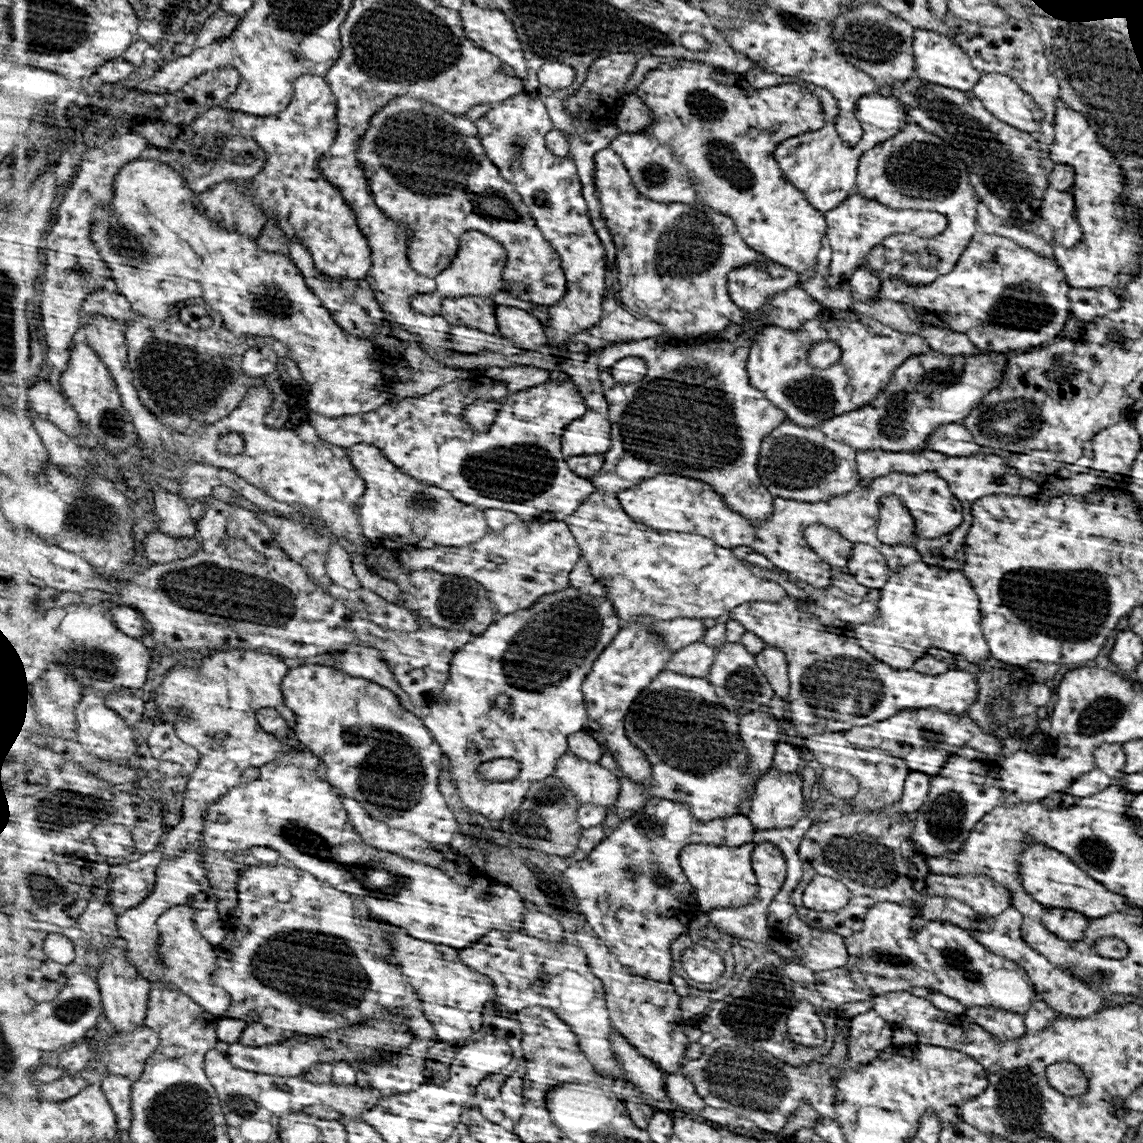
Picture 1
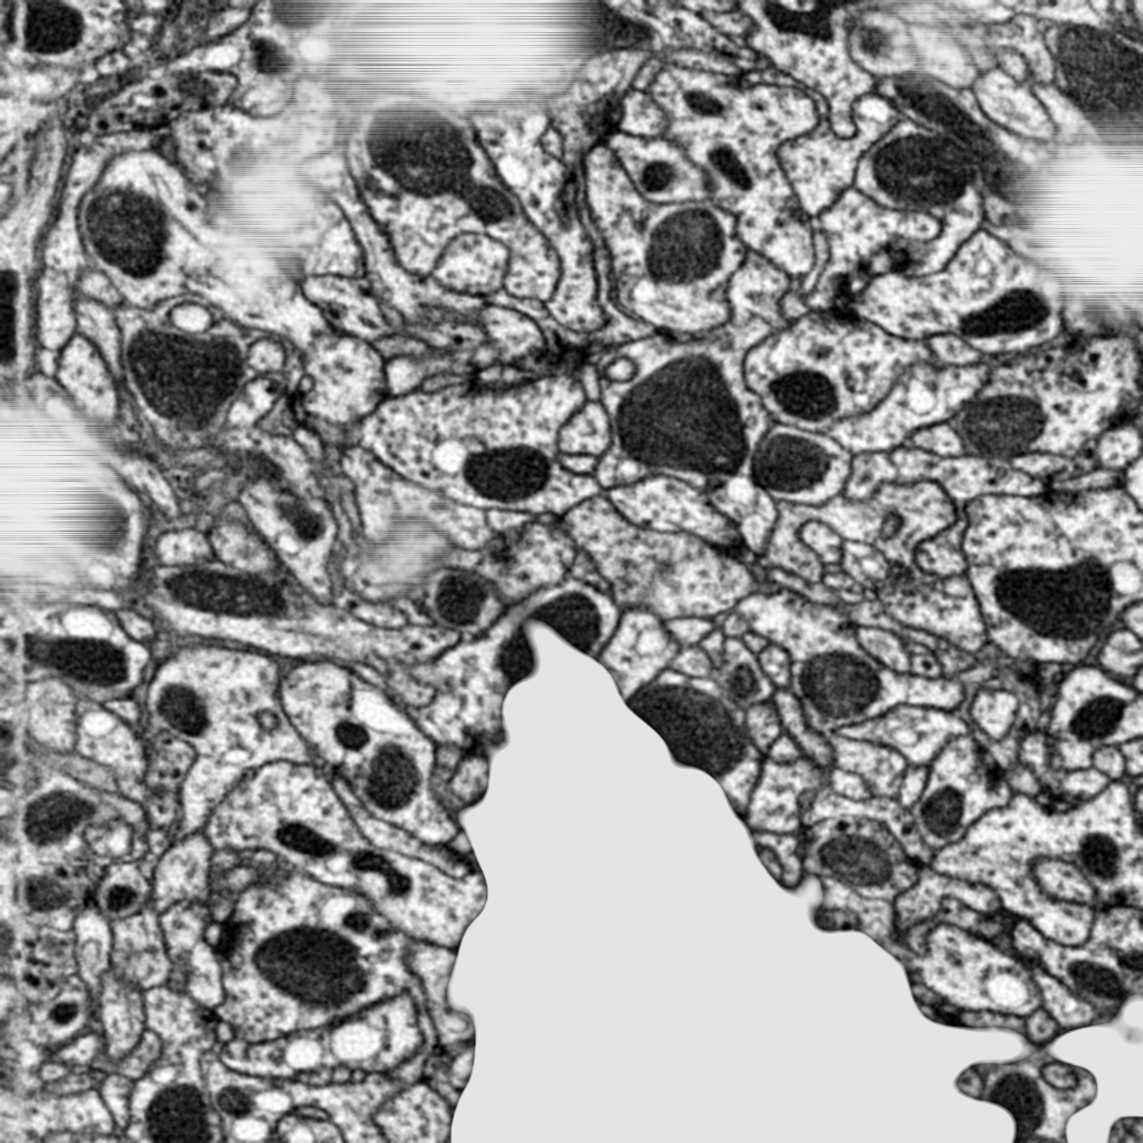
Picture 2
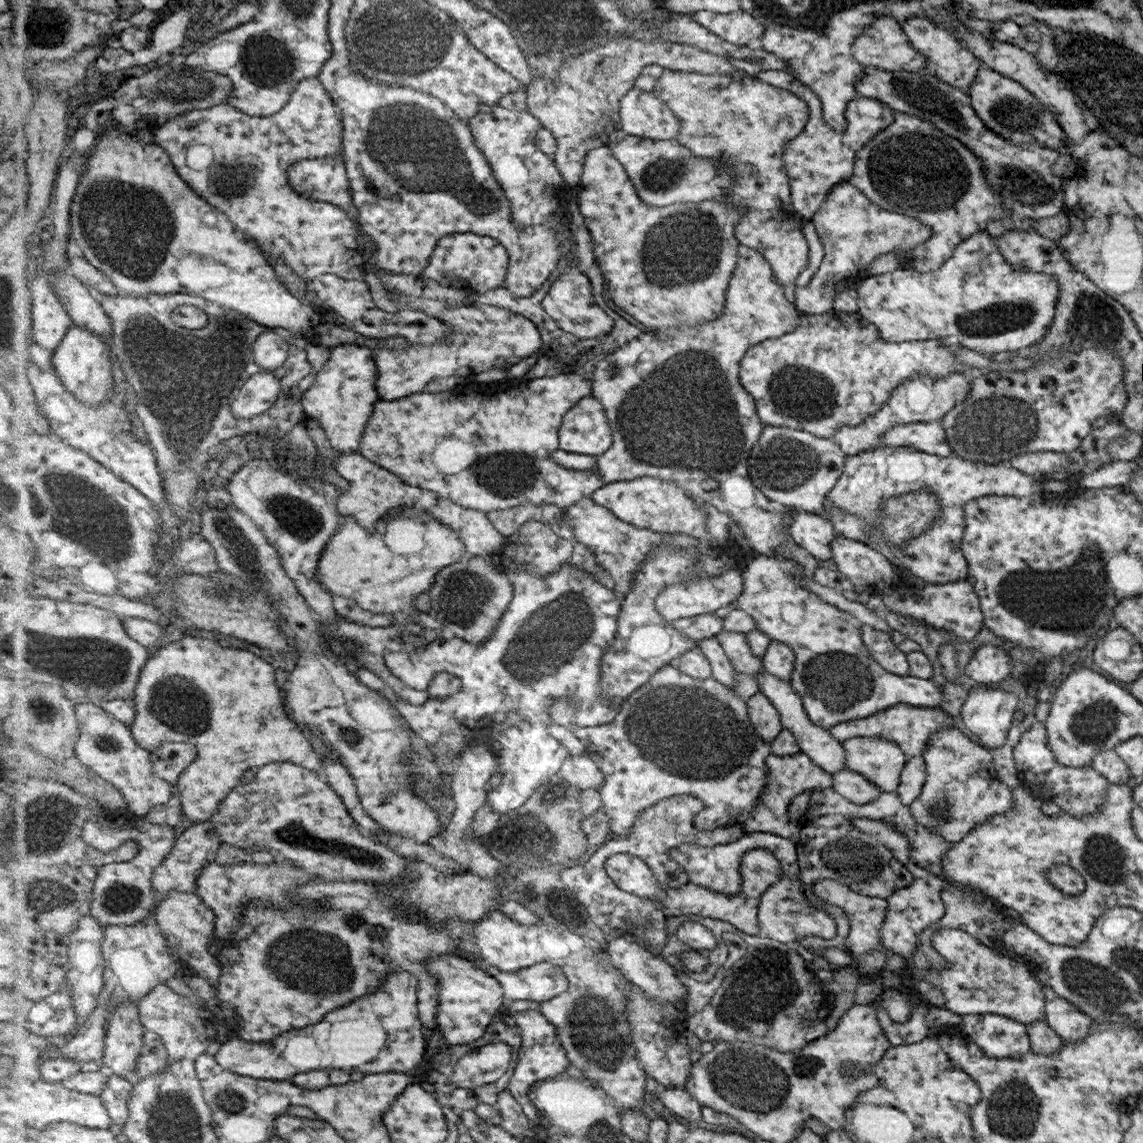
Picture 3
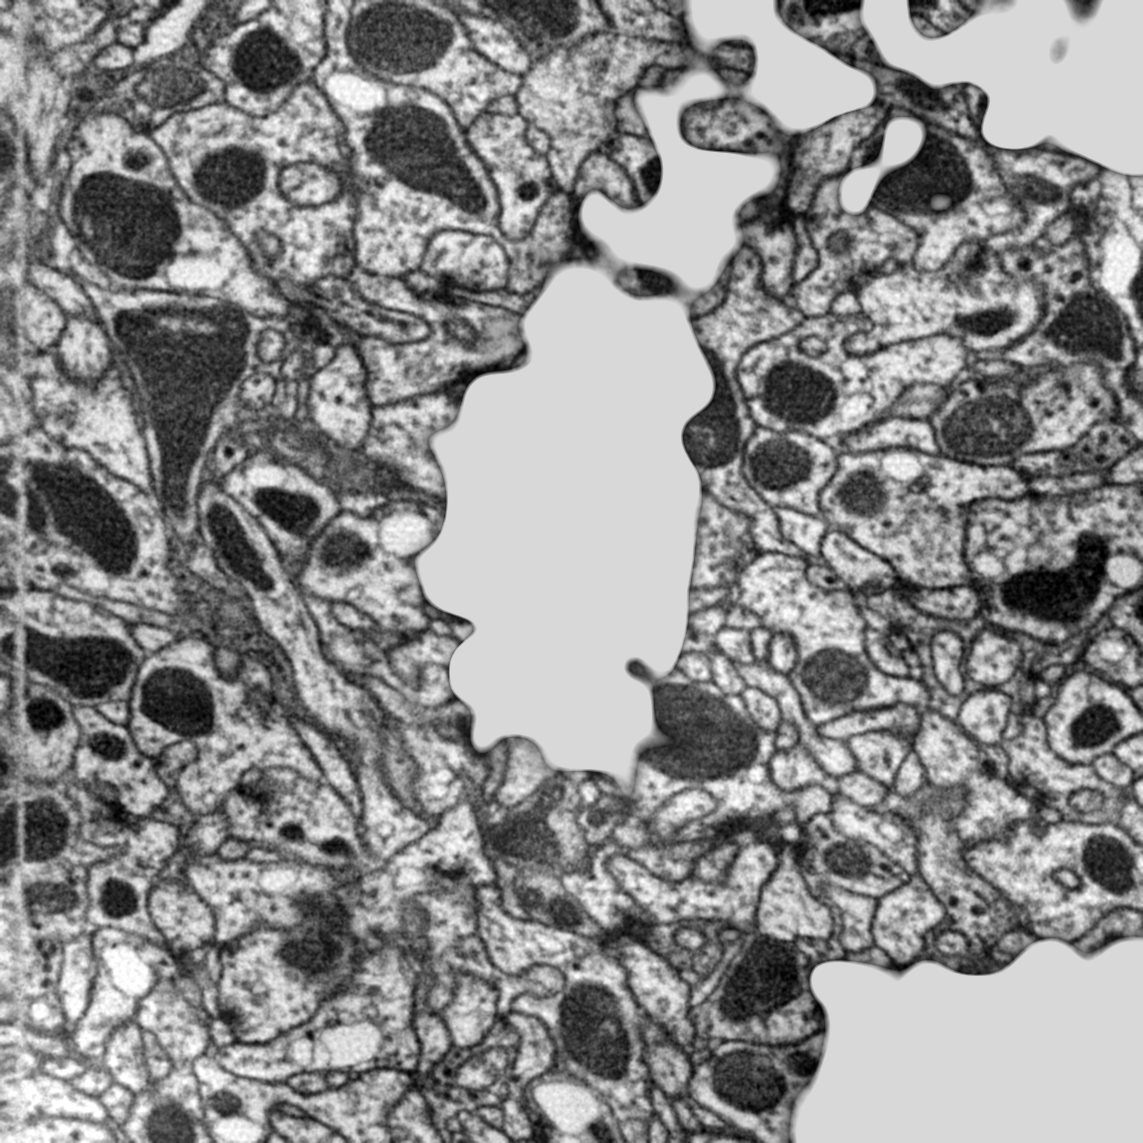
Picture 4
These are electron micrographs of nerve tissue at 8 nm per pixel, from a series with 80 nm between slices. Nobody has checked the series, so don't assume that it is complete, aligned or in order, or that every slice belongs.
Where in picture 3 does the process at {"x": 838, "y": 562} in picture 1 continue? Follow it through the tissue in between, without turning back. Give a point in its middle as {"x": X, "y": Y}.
{"x": 814, "y": 533}

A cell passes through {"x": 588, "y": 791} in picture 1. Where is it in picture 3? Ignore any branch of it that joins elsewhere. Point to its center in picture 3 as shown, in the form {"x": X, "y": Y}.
{"x": 582, "y": 772}

